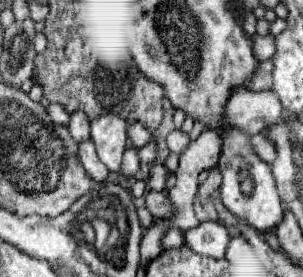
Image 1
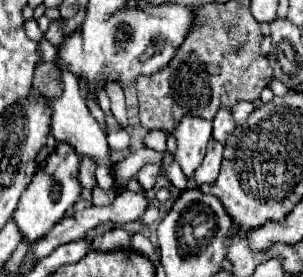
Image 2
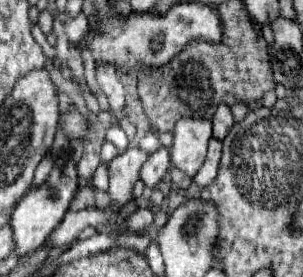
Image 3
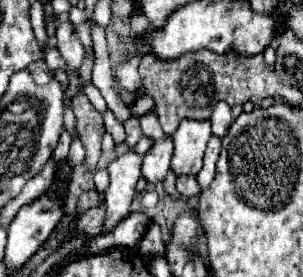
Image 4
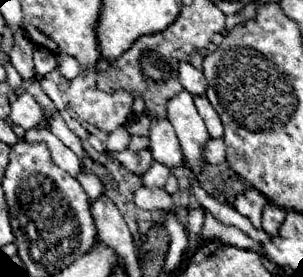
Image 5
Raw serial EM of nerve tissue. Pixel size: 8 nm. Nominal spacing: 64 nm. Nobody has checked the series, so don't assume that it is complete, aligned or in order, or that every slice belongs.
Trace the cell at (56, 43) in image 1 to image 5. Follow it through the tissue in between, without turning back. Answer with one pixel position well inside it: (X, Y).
(149, 69)

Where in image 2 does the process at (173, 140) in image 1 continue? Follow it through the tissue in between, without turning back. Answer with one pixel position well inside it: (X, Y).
(120, 140)

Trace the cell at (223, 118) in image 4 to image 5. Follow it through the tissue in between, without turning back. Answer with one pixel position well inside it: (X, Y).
(193, 80)

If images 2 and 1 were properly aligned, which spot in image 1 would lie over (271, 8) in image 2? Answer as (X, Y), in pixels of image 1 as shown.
(31, 8)

